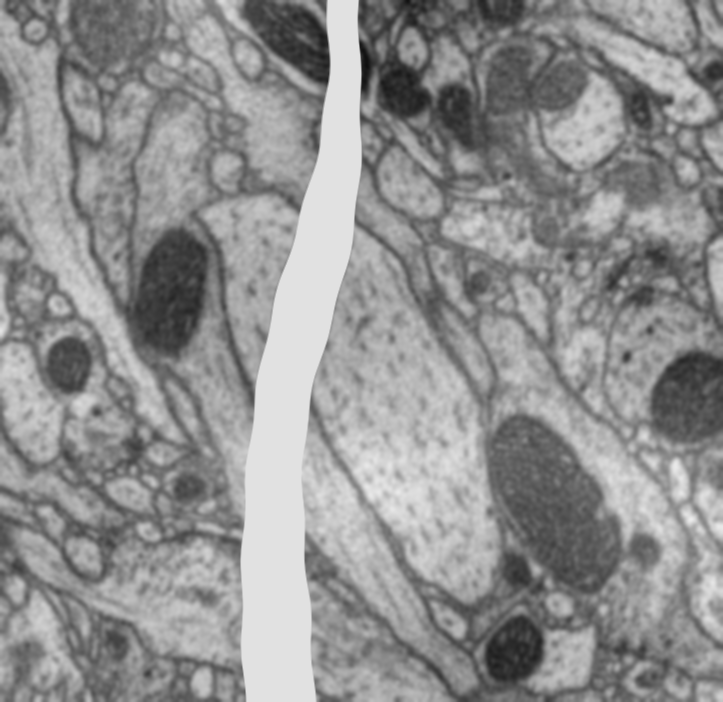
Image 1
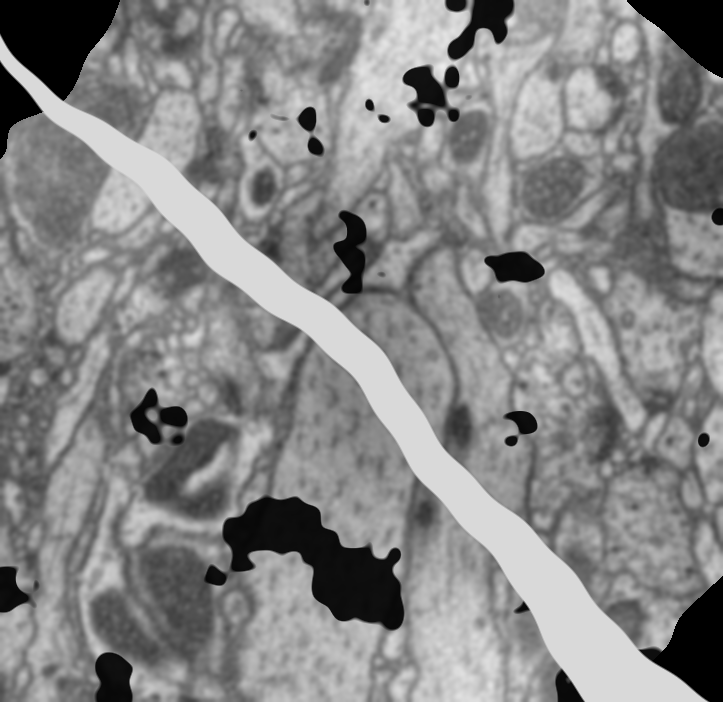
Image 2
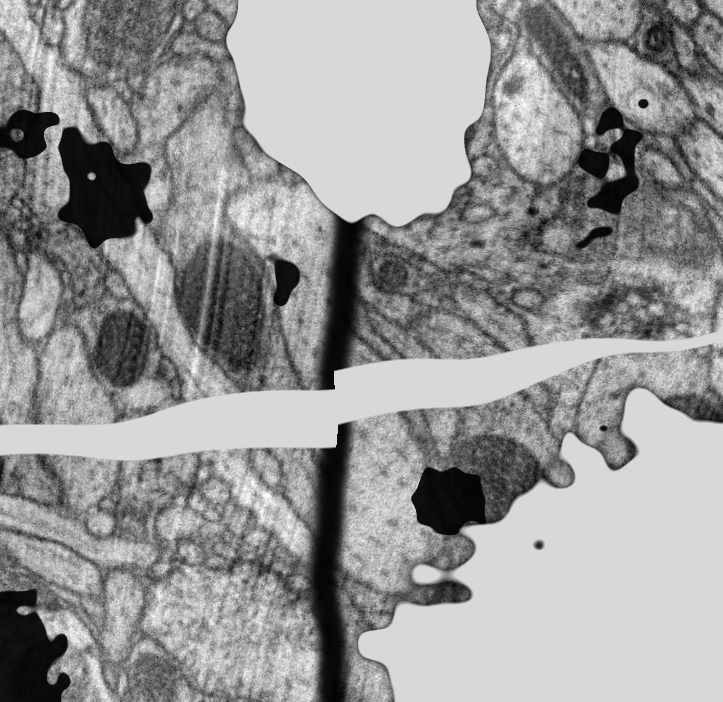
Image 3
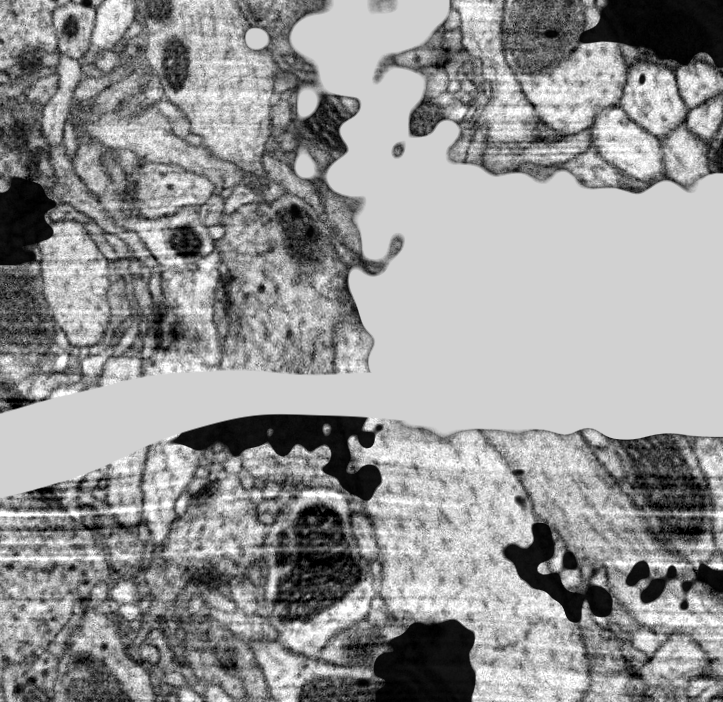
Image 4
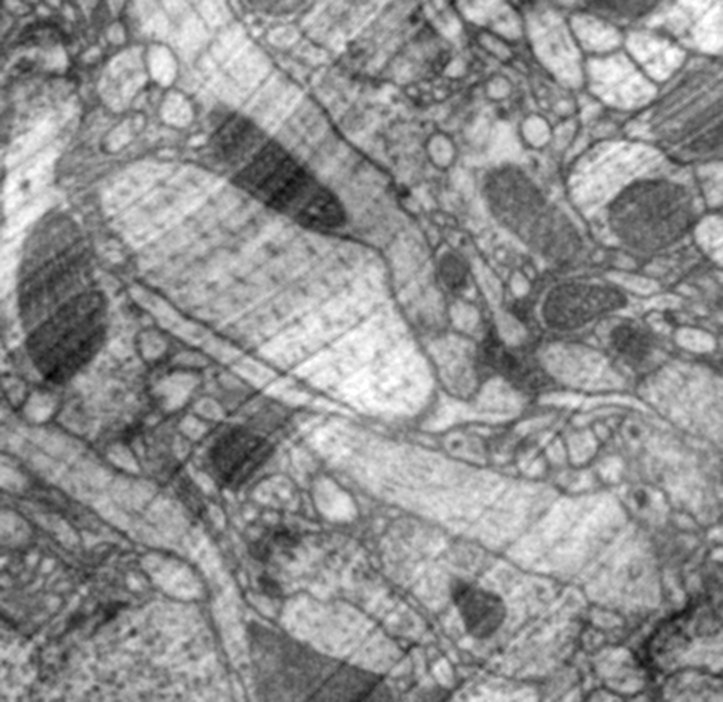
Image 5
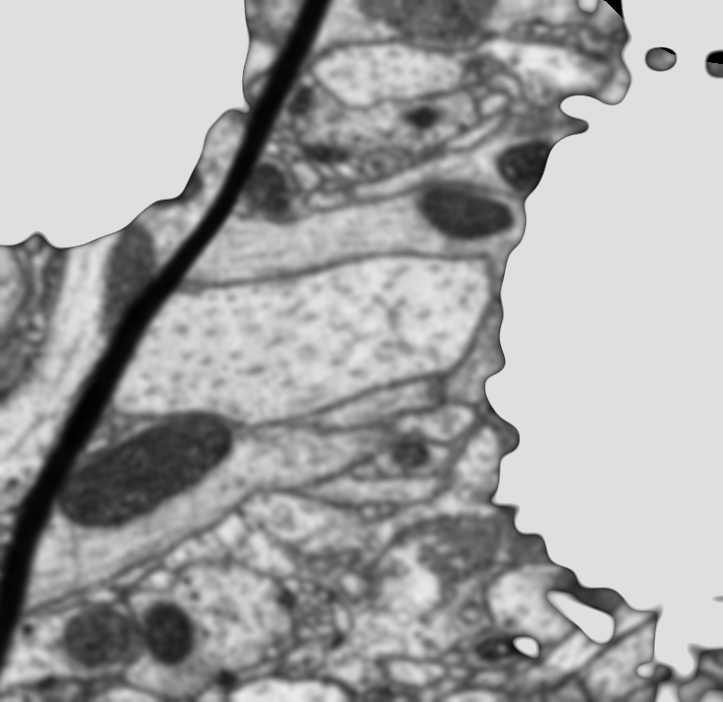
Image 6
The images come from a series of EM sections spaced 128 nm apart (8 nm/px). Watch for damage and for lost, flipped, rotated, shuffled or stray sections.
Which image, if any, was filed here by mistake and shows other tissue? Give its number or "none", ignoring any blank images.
none

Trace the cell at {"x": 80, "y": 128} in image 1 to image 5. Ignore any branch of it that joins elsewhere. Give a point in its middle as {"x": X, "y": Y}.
{"x": 618, "y": 670}

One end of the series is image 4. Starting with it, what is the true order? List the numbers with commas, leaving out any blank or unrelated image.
4, 2, 5, 6, 1, 3

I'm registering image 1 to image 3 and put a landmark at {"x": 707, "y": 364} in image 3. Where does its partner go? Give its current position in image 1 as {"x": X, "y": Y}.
{"x": 709, "y": 320}

